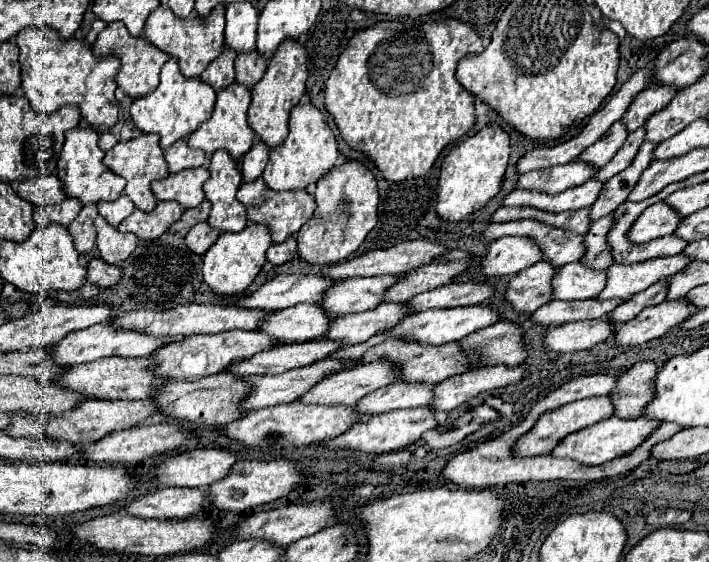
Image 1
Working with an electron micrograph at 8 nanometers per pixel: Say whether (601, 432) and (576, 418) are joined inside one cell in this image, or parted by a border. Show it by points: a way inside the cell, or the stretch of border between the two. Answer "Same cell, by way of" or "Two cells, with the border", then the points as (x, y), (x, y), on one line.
Two cells, with the border (552, 450), (570, 433), (580, 432), (580, 429), (588, 428), (590, 425), (608, 420), (613, 416)

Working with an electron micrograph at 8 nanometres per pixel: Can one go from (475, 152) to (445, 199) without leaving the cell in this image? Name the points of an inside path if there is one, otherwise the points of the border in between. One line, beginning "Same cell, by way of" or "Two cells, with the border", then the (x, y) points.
Same cell, by way of (456, 175)

